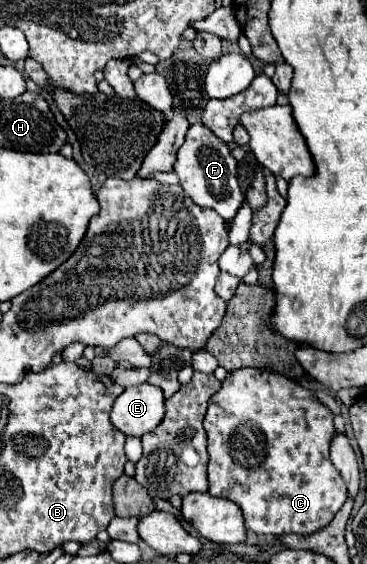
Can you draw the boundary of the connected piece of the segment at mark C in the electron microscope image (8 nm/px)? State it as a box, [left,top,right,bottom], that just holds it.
[204,368,346,534]

